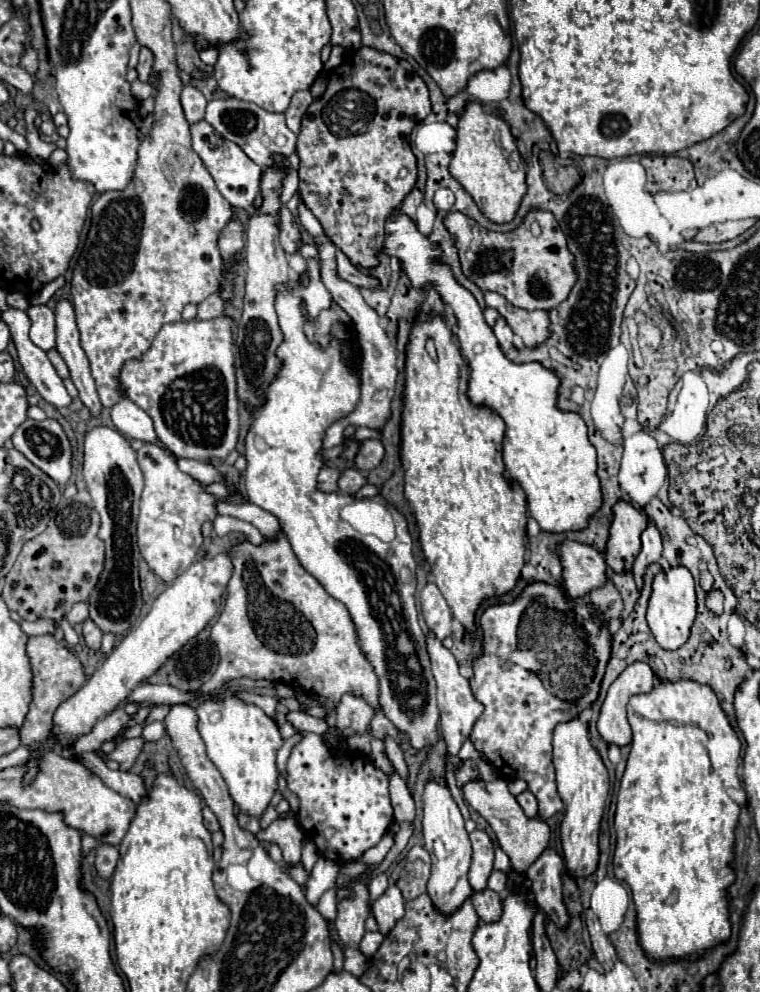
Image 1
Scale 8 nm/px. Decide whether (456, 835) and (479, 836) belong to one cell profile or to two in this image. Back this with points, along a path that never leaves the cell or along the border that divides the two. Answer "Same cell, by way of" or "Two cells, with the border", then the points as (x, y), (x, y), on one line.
Two cells, with the border (469, 834), (469, 840), (472, 848), (472, 856), (471, 865), (468, 873), (468, 879), (473, 891)

